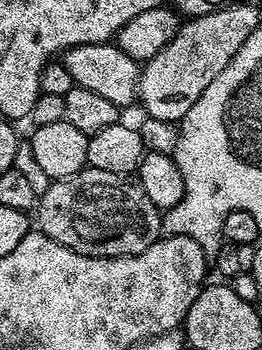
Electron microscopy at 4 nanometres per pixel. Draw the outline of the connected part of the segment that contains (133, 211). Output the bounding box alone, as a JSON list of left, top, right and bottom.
[37,168,161,258]

